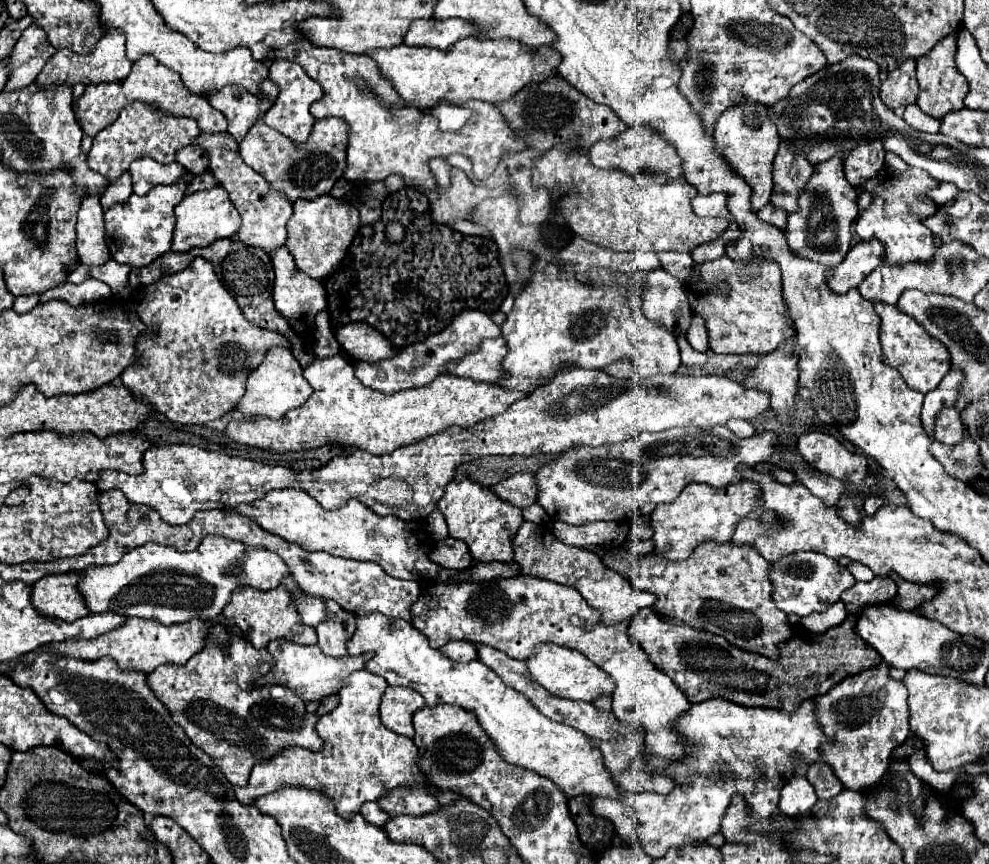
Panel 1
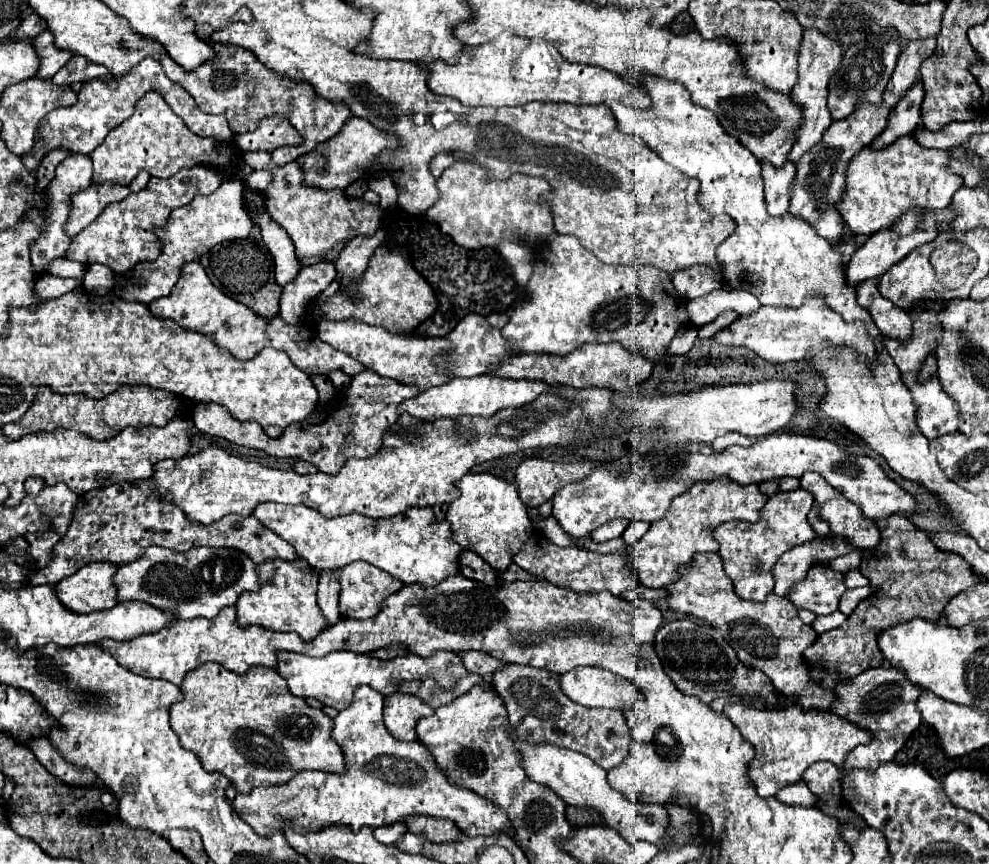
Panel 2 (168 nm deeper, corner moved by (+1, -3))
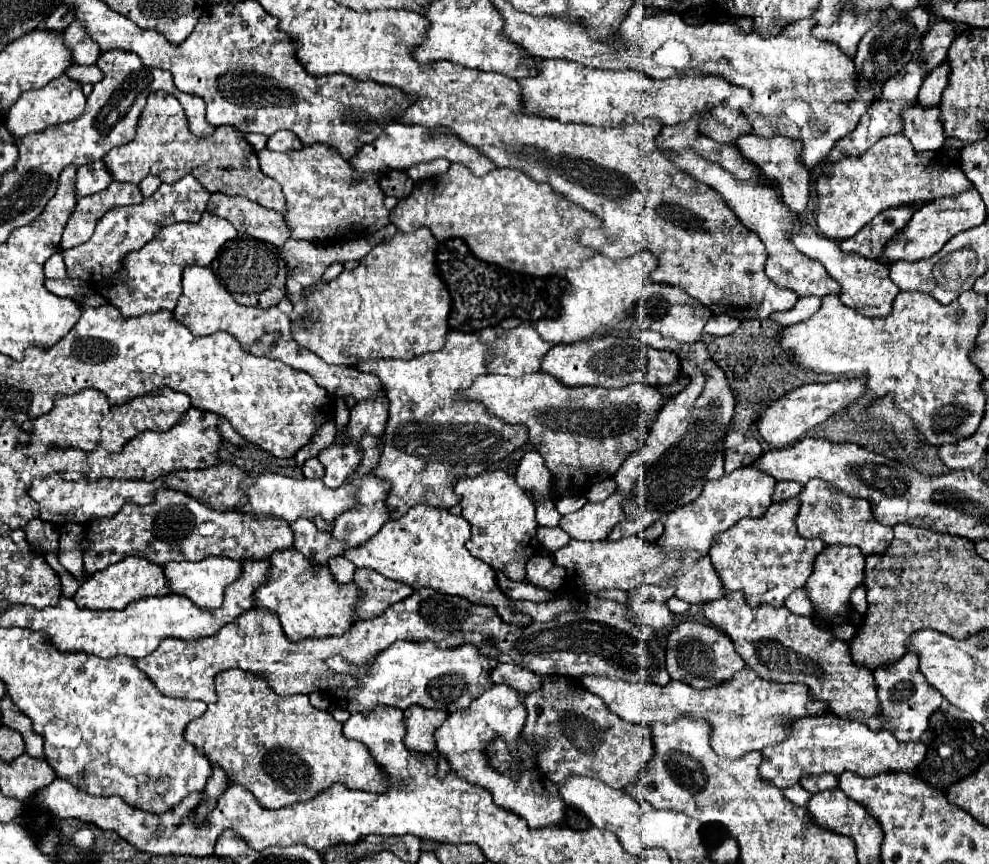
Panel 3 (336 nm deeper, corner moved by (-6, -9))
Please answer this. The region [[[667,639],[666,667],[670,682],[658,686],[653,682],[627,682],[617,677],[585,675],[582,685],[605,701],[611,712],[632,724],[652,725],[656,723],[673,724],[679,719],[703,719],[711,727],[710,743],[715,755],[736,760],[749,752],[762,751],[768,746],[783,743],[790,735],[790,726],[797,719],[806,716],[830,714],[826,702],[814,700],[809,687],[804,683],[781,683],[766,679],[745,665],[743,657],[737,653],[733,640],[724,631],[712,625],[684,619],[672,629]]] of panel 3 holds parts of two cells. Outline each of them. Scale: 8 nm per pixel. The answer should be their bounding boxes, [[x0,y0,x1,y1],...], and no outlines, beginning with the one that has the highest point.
[[666,619,744,689],[581,665,830,760]]

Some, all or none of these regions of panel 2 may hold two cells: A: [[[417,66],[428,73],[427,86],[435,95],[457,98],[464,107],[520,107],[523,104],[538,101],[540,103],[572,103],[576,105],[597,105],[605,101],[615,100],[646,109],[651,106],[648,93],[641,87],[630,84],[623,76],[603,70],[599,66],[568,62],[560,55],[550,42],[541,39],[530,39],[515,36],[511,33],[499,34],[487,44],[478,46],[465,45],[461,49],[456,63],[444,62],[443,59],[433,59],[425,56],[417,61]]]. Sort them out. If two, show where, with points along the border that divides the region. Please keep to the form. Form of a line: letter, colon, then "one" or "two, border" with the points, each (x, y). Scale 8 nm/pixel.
A: one

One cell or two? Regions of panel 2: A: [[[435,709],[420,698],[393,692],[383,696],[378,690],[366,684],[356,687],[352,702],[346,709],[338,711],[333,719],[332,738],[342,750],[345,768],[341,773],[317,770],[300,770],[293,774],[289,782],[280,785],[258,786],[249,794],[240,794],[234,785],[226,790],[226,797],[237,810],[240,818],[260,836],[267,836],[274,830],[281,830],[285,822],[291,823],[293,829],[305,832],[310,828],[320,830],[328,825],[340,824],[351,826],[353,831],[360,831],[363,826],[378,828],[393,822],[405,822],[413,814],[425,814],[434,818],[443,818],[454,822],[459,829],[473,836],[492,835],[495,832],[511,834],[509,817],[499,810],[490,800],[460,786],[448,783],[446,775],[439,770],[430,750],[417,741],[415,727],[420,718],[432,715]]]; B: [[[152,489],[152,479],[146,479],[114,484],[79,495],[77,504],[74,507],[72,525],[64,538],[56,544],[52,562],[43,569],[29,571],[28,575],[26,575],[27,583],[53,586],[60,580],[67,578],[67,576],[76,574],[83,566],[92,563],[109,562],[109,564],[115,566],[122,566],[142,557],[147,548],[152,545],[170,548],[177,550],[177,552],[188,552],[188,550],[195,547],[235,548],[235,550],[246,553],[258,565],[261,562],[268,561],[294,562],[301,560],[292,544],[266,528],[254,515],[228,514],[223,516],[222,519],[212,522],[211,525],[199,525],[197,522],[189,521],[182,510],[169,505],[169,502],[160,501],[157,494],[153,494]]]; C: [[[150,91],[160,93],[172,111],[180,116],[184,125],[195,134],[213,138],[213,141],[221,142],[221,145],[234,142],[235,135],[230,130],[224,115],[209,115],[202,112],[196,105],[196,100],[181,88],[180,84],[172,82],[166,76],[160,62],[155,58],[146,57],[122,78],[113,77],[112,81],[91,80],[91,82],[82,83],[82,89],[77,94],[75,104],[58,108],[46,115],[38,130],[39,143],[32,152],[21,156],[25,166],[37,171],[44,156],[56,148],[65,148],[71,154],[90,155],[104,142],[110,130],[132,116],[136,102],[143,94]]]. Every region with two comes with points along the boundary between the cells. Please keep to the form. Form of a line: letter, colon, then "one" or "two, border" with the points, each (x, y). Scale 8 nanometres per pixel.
A: two, border (385, 697), (382, 707), (382, 720), (387, 731), (398, 739), (416, 739)
B: one
C: one

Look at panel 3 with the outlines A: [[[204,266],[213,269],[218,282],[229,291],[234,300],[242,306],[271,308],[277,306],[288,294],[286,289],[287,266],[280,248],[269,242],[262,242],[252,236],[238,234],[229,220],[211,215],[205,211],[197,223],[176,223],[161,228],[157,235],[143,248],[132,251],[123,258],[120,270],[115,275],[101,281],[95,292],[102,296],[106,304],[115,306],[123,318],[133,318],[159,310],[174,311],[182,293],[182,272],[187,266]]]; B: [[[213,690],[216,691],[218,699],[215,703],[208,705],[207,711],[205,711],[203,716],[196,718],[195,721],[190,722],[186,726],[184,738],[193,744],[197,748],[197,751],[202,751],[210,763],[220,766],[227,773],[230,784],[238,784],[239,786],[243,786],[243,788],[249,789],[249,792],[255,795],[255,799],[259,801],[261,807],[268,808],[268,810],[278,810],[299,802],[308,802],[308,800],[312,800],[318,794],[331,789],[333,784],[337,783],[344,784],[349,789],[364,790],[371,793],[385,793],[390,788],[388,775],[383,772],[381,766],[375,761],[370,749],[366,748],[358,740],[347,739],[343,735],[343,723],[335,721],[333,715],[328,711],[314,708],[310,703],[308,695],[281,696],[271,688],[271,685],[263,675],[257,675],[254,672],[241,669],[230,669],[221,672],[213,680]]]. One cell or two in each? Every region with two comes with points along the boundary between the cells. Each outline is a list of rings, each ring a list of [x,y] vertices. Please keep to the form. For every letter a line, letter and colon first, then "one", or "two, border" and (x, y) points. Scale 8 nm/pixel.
A: two, border (239, 234), (228, 240), (219, 249), (211, 266)
B: one

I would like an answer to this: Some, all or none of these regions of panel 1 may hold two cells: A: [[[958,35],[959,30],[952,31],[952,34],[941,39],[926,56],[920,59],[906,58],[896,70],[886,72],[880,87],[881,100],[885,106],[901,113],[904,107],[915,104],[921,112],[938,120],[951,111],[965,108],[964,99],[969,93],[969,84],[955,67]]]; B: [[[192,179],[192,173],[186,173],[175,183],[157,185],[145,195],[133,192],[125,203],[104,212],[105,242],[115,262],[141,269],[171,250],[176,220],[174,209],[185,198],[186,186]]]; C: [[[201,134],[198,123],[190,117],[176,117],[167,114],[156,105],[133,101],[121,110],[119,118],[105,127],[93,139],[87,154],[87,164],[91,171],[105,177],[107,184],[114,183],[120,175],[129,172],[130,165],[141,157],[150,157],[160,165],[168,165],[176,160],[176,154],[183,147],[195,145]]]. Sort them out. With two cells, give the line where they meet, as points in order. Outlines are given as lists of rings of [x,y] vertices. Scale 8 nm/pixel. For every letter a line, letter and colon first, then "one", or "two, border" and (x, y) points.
A: two, border (917, 59), (915, 78), (918, 84), (918, 91), (915, 103)
B: one
C: one

